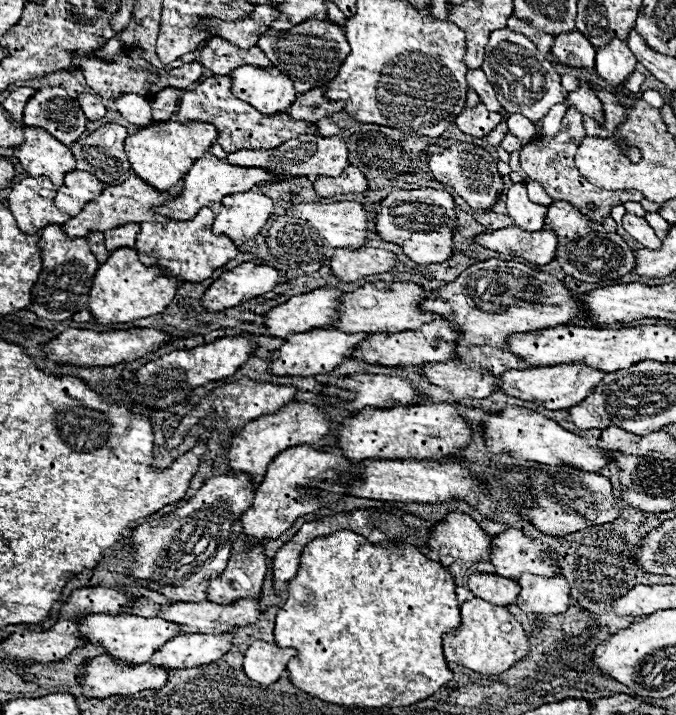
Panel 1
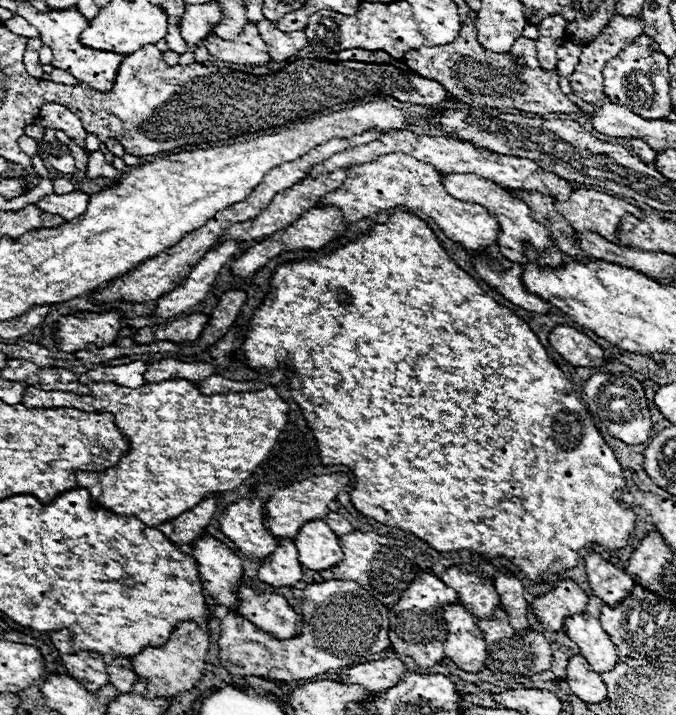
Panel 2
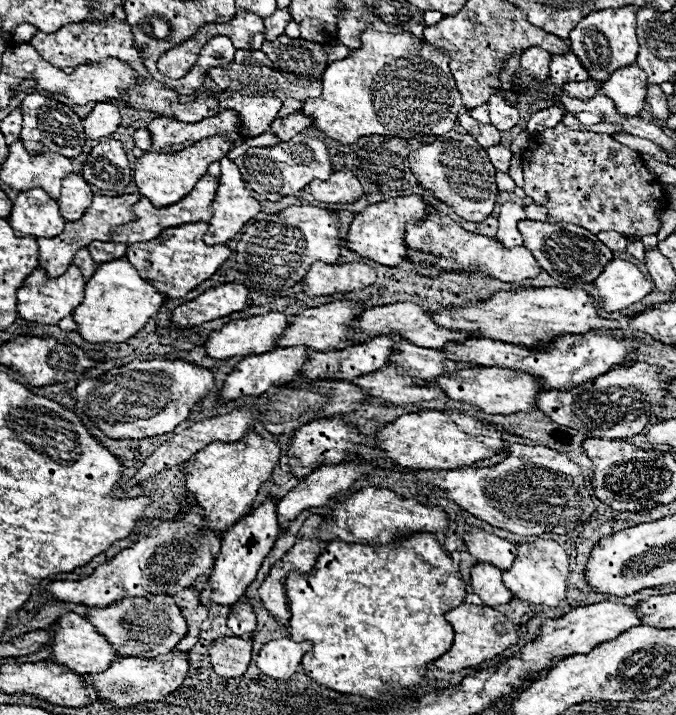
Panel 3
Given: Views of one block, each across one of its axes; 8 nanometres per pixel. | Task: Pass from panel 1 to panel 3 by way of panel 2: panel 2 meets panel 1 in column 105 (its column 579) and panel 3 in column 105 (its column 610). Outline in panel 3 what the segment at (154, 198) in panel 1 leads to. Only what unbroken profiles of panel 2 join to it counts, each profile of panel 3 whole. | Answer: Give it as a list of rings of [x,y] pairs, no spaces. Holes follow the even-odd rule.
[[[124,194],[124,196],[94,196],[92,204],[88,206],[88,210],[84,212],[84,216],[76,222],[66,222],[66,228],[62,234],[54,236],[54,238],[42,238],[38,240],[40,246],[40,268],[44,268],[48,278],[56,278],[62,276],[68,266],[72,264],[72,256],[88,246],[94,240],[100,242],[108,242],[110,240],[110,232],[116,226],[128,224],[128,220],[132,220],[132,206],[140,200],[140,194]]]

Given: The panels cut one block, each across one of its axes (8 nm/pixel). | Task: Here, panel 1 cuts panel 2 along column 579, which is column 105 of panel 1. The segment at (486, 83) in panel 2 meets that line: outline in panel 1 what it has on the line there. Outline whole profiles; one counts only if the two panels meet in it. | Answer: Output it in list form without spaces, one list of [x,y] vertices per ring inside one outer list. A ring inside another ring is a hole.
[[[88,92],[80,94],[78,96],[78,104],[84,110],[88,120],[98,120],[98,118],[102,118],[106,114],[106,108],[100,102],[100,96],[96,96],[96,94],[88,94]]]

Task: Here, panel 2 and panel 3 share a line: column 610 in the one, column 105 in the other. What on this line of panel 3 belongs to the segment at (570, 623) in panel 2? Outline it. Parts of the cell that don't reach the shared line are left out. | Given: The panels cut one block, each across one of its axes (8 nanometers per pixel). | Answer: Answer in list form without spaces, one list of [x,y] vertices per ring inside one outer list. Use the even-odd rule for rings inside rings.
[[[68,612],[62,614],[56,622],[54,622],[54,638],[50,642],[50,662],[54,664],[62,664],[68,670],[76,672],[76,674],[88,674],[88,672],[102,672],[104,668],[108,668],[108,664],[112,660],[116,660],[116,650],[104,640],[104,636],[100,636],[96,630],[92,630],[92,624],[88,624],[88,620],[84,620],[84,616],[76,614],[76,612]]]

